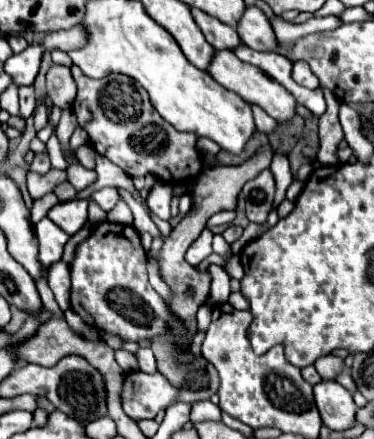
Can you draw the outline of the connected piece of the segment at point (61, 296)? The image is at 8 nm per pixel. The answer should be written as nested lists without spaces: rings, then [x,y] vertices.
[[[63,261],[55,263],[55,265],[49,269],[47,281],[49,281],[51,291],[55,293],[55,301],[57,301],[59,309],[61,309],[63,313],[65,313],[67,309],[71,309],[71,303],[69,303],[69,287],[71,287],[69,265],[63,263]]]

